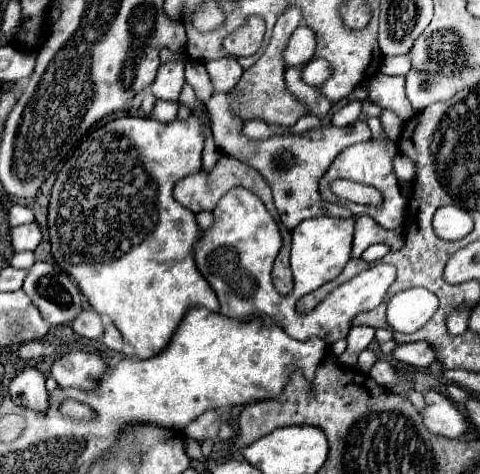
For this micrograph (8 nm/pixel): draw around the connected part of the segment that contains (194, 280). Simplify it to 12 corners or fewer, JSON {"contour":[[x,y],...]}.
{"contour":[[202,121],[94,127],[52,187],[58,267],[138,359],[218,311],[174,183]]}

